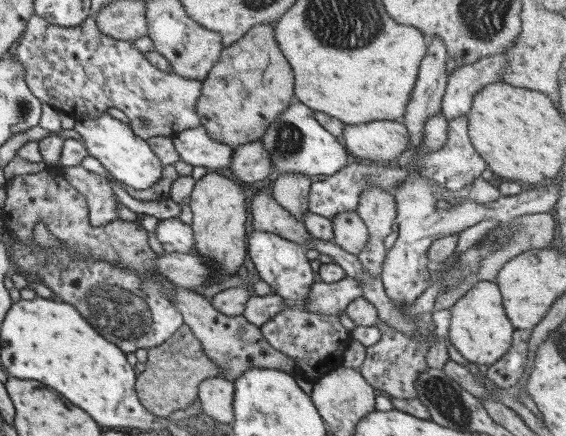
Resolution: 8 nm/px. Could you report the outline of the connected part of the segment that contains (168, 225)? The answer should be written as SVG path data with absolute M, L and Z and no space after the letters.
M177 218L164 219L154 227L156 239L164 252L191 253L194 247L191 226Z

